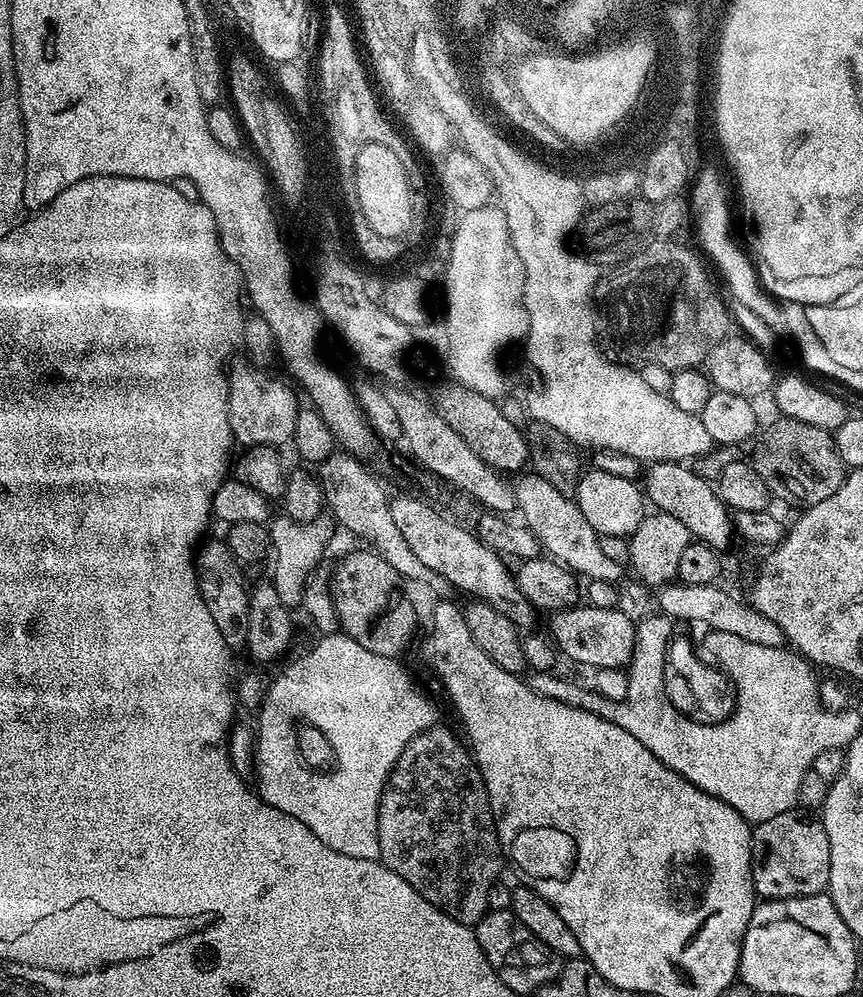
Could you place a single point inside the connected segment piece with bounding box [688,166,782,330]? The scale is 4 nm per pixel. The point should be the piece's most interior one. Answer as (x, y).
(708, 196)

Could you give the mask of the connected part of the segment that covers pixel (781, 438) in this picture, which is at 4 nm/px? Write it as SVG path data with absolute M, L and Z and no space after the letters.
M776 418L763 432L764 429L755 441L756 449L750 455L750 462L754 470L762 474L762 482L766 482L777 501L789 500L799 506L811 506L826 502L826 498L842 486L846 465L838 454L833 433L787 418Z

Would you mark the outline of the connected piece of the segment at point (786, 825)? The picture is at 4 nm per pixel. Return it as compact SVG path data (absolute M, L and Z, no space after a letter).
M793 810L786 814L778 814L778 818L770 818L752 828L752 889L756 891L757 897L761 901L786 900L788 898L798 898L799 896L819 896L827 889L828 879L830 878L830 838L826 838L823 823L817 817L815 820L812 816L815 815L804 810Z

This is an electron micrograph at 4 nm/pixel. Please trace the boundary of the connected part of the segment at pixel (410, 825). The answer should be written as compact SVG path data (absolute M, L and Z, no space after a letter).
M440 727L427 728L415 736L388 777L378 814L379 859L394 870L394 874L410 882L426 902L458 922L475 926L489 911L488 891L500 872L502 849L496 837L496 818L491 804L479 791L476 793L472 789L464 773L459 742L448 729Z

